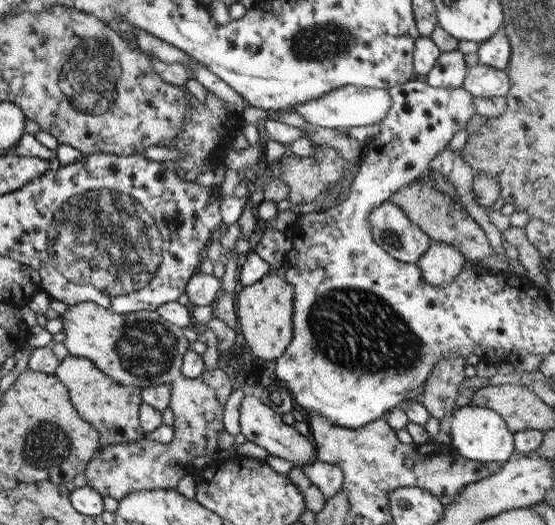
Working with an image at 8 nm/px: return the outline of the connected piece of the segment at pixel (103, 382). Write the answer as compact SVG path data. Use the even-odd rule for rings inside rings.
M66 355L55 368L54 376L66 387L72 408L90 423L99 436L99 448L104 449L112 443L128 443L145 436L139 424L140 391L136 386L123 385L99 371L92 361Z

